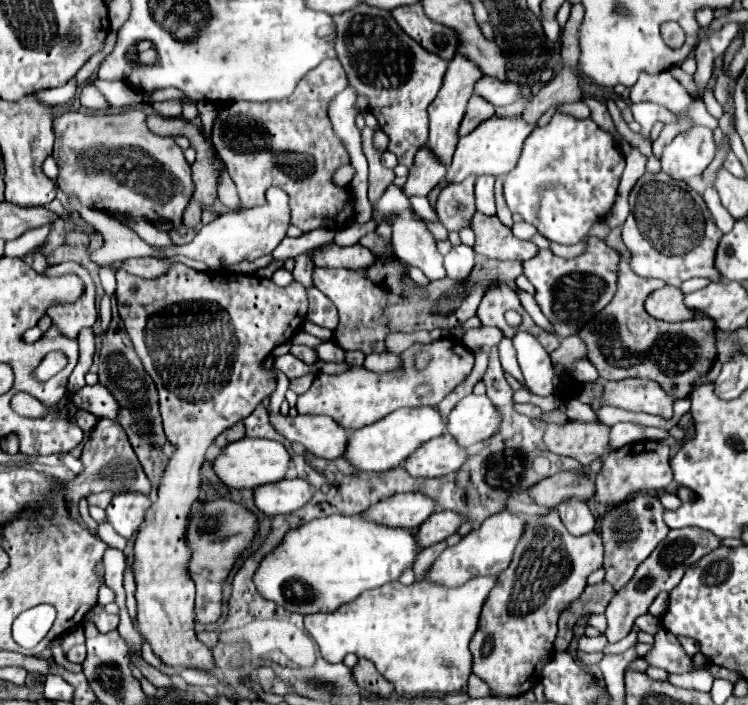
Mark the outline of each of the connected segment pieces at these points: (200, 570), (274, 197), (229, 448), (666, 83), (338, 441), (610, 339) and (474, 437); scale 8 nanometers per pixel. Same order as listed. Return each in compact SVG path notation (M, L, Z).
M216 498L214 502L198 500L198 506L192 506L186 538L188 538L188 544L192 548L192 560L188 564L188 570L190 570L192 580L196 582L196 620L198 622L216 622L220 618L222 580L228 576L228 572L230 572L232 564L236 562L236 558L240 556L240 552L244 548L248 548L254 534L256 534L256 518L248 510L242 512L242 508L238 508L238 504L234 504L230 500L222 500L222 498Z
M268 188L266 192L266 204L256 206L256 208L246 208L246 210L236 210L236 212L226 212L220 214L214 222L202 226L202 230L196 234L196 238L190 244L178 246L178 248L168 248L168 250L156 250L154 256L174 256L174 254L184 254L192 260L204 262L210 268L220 268L220 266L230 266L238 264L242 260L256 260L260 256L270 254L280 240L286 236L286 228L290 226L290 208L288 208L288 196L280 188Z
M240 438L222 448L220 456L212 462L212 470L222 480L222 484L226 484L228 488L242 490L282 480L288 464L290 464L290 454L284 448L284 444L264 438Z
M642 72L638 82L632 86L630 100L632 102L654 102L680 116L686 112L684 108L688 108L694 102L692 96L682 88L682 84L674 80L668 72L660 72L660 74Z
M279 370L276 372L276 388L274 394L272 394L272 400L270 400L268 416L270 416L270 424L274 426L274 430L278 434L282 434L286 440L290 442L298 442L302 444L310 454L318 456L318 458L324 458L324 460L336 460L342 456L342 448L346 446L346 430L338 424L334 424L334 420L330 420L328 416L284 416L280 414L280 406L285 399L286 391L288 390L289 380L286 375Z
M614 228L606 244L622 254L622 264L618 272L618 292L614 300L602 310L586 328L582 328L580 338L588 346L588 360L598 368L604 380L626 380L626 378L646 378L658 382L666 392L678 388L678 398L686 398L694 388L694 382L704 376L716 360L716 338L712 320L698 312L686 322L664 322L654 320L644 310L644 300L656 288L664 286L664 280L642 278L630 268L630 250L620 238L620 228Z
M470 394L460 400L448 414L446 432L462 446L470 448L476 442L490 438L500 424L500 414L488 396Z

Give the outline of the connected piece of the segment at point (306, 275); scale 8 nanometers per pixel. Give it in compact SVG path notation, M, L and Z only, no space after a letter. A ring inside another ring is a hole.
M305 252L298 255L295 260L294 269L292 274L294 276L294 280L296 282L300 282L304 288L312 288L313 280L312 280L312 273L313 268L315 268L310 254Z

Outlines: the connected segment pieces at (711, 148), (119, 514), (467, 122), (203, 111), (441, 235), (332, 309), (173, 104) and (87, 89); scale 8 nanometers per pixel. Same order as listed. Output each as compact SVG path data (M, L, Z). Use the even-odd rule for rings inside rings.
M694 126L688 132L680 132L666 148L662 154L662 172L666 172L670 178L678 182L688 182L694 176L700 176L706 166L712 162L716 154L716 144L714 144L714 132L706 126Z
M126 492L126 494L116 494L108 504L106 512L114 530L126 540L130 540L138 532L148 508L150 508L148 496Z
M472 96L470 98L470 102L468 102L468 108L466 108L466 116L464 116L464 120L462 120L462 124L460 124L460 136L464 136L464 134L470 134L480 122L484 122L486 118L490 118L490 116L494 116L494 106L488 102L488 100L484 100L482 96Z
M198 102L198 110L200 110L200 118L202 118L202 128L206 134L210 134L210 128L212 128L212 122L214 122L214 116L218 114L218 110L208 102Z
M420 218L426 226L428 226L428 230L432 232L432 236L436 238L436 242L442 242L442 240L448 240L448 230L440 224L440 222L428 222L428 220L424 220L424 218Z
M316 288L308 290L308 300L310 300L310 308L308 308L308 320L334 330L338 326L338 310L336 306Z
M166 100L166 102L152 102L150 104L160 116L180 116L182 114L182 104L178 100Z
M84 84L82 86L82 90L80 90L80 104L82 104L82 108L86 108L86 110L106 110L106 108L110 108L110 104L106 102L106 98L98 92L98 88L96 86L92 86L92 84Z

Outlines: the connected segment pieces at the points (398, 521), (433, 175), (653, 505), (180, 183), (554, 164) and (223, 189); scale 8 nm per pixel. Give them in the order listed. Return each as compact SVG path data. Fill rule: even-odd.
M394 494L366 508L362 516L374 524L416 530L434 510L434 500L424 494Z
M424 144L408 172L408 182L404 184L406 196L426 196L440 180L446 176L446 166L434 156L434 152Z
M640 492L630 500L610 508L602 516L602 542L604 542L604 570L606 580L620 590L626 580L634 574L636 566L650 556L650 552L658 546L658 542L668 534L668 526L664 522L664 506L656 494Z
M132 108L122 114L100 116L66 112L54 118L54 134L56 144L52 156L58 162L56 184L68 198L76 198L80 206L100 210L108 216L144 218L150 222L164 218L174 228L182 226L182 212L194 192L190 166L172 138L156 136L148 130L142 110ZM148 150L150 160L146 160ZM96 154L108 154L108 168L86 168L86 158ZM156 154L172 156L160 156L160 164L156 166ZM178 156L182 158L178 160Z
M554 112L552 120L544 128L536 128L526 138L516 168L504 176L504 198L514 214L520 214L528 224L536 226L538 232L550 242L578 244L588 236L592 224L604 220L610 214L624 166L624 156L614 138L598 128L592 118L576 120L570 114Z
M222 168L220 170L220 190L218 190L218 198L220 198L220 202L226 206L226 208L230 208L230 210L236 210L238 208L238 194L236 194L236 186L234 186L234 182L230 180L230 176L226 174L226 168Z

